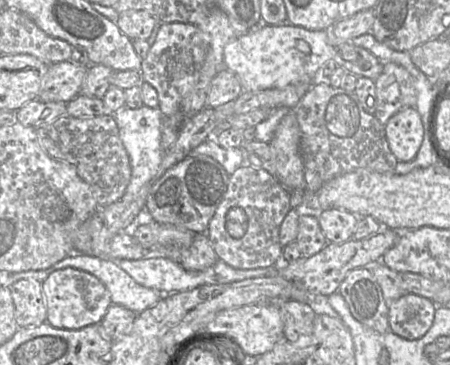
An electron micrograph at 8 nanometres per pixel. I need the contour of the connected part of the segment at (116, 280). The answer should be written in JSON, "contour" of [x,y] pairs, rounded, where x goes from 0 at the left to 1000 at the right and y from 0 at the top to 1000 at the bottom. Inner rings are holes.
{"contour":[[[160,693],[158,699],[133,712],[111,734],[100,740],[64,740],[44,745],[40,762],[49,764],[78,764],[87,773],[96,773],[107,756],[131,737],[167,734],[189,745],[196,745],[216,759],[236,786],[244,803],[249,833],[278,841],[302,860],[309,860],[338,838],[342,838],[364,808],[351,797],[318,786],[309,781],[296,762],[291,762],[271,734],[262,729],[258,715],[240,707],[220,707],[204,699],[187,699],[182,693]]]}

